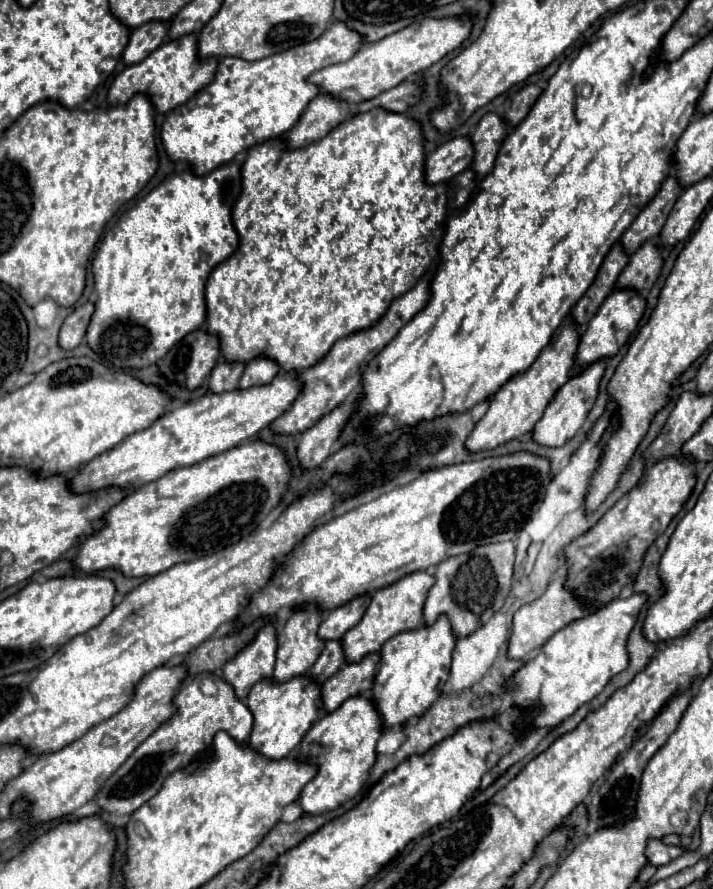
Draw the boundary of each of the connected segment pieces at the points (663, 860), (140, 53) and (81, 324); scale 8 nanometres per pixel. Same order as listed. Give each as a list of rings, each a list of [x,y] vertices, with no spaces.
[[[650,838],[646,842],[646,860],[648,864],[652,866],[662,866],[662,864],[668,864],[670,860],[678,858],[680,854],[684,854],[686,850],[684,848],[678,848],[678,846],[666,846],[662,840],[658,838]]]
[[[148,22],[130,32],[128,46],[122,52],[122,62],[126,66],[142,62],[150,52],[164,44],[168,32],[168,22]]]
[[[86,302],[80,308],[76,308],[62,324],[60,336],[58,336],[58,346],[62,350],[72,350],[76,348],[84,336],[86,336],[86,324],[90,322],[90,316],[94,312],[94,304]]]

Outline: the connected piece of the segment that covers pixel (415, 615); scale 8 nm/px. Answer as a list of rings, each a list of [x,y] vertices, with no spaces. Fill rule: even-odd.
[[[412,572],[402,580],[378,590],[372,596],[372,602],[360,624],[356,624],[342,638],[342,652],[346,662],[360,662],[364,656],[378,652],[388,638],[400,632],[422,628],[422,600],[426,600],[426,588],[430,588],[430,584],[434,584],[434,576],[430,576],[428,572]]]

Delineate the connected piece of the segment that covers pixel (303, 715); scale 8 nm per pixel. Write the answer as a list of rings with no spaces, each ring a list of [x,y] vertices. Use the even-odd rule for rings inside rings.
[[[298,676],[282,684],[274,684],[270,678],[254,684],[248,694],[248,710],[252,712],[254,724],[252,734],[248,738],[248,746],[270,758],[282,760],[296,752],[300,740],[310,730],[314,720],[320,716],[320,684],[316,684],[310,676]]]

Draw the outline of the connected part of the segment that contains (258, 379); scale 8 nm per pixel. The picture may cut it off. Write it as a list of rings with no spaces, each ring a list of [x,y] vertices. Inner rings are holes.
[[[256,358],[256,360],[246,364],[246,370],[244,370],[242,380],[240,380],[240,388],[270,384],[278,372],[280,372],[278,364],[272,362],[270,358]]]

